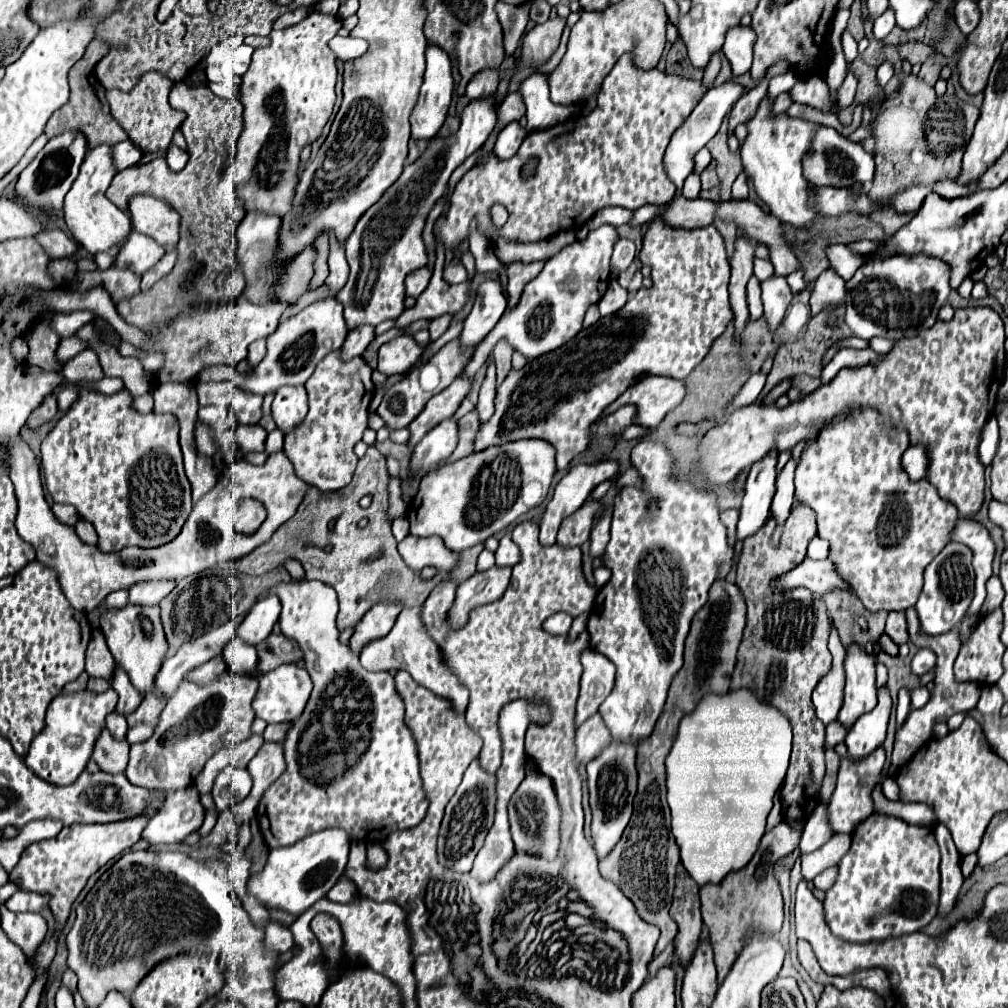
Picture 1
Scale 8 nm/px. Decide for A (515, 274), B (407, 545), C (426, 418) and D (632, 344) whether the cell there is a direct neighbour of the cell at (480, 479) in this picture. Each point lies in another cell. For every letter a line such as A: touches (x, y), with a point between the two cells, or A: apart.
A: apart
B: touches (437, 536)
C: apart
D: touches (526, 438)

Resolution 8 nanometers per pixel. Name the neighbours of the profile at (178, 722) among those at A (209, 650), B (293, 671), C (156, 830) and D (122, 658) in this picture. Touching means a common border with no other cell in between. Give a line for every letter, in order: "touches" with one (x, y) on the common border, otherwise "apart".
A: touches (176, 688)
B: touches (254, 696)
C: touches (180, 788)
D: apart

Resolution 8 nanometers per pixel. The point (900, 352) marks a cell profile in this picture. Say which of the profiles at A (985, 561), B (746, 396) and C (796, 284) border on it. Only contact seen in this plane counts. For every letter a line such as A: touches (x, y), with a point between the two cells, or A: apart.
A: touches (965, 516)
B: touches (742, 406)
C: apart

